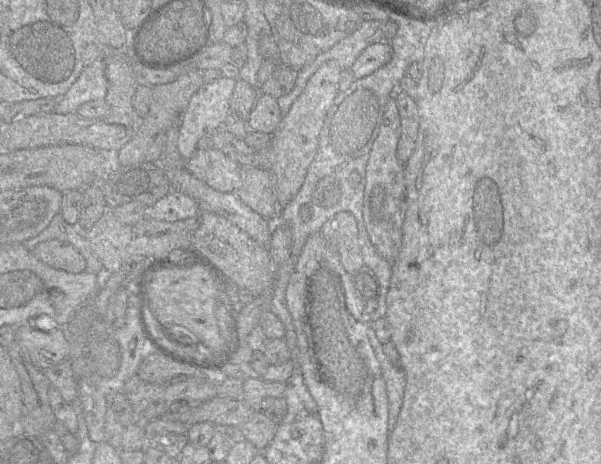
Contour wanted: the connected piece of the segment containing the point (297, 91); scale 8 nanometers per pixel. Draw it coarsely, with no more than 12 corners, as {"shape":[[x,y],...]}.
{"shape":[[363,21],[352,34],[298,71],[293,89],[277,99],[282,117],[310,77],[335,60],[350,69],[365,48],[386,42],[384,24]]}

